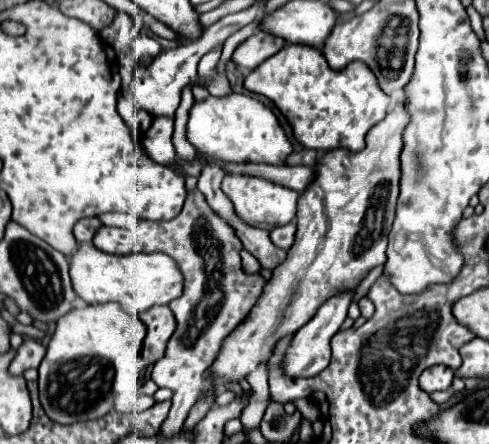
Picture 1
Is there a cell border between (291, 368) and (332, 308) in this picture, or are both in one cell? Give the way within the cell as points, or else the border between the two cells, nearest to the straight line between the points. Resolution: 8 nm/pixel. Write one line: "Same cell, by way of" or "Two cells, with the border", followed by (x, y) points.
Same cell, by way of (299, 361), (302, 344)

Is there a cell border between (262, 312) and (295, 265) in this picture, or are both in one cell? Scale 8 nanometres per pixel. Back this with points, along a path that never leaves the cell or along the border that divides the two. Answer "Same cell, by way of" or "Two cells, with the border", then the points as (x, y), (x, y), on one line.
Same cell, by way of (279, 286)

